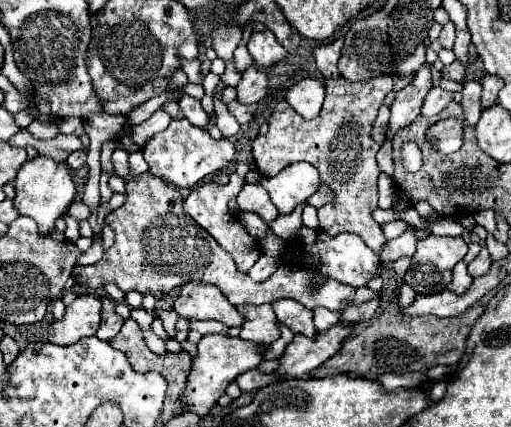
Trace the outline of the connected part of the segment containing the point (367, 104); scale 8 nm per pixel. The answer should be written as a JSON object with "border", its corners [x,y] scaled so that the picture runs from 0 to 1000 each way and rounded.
{"border":[[[742,178],[734,187],[695,197],[675,183],[659,183],[640,187],[636,206],[640,220],[632,258],[613,281],[591,276],[558,234],[544,239],[526,281],[523,314],[503,319],[495,333],[495,379],[519,417],[538,412],[569,379],[613,384],[624,398],[628,422],[656,450],[656,468],[624,487],[624,539],[644,553],[695,543],[730,590],[742,590],[757,557],[746,529],[726,511],[726,496],[738,487],[738,417],[746,407],[734,379],[742,342],[726,328],[726,300],[753,220],[769,211],[769,183]]]}

